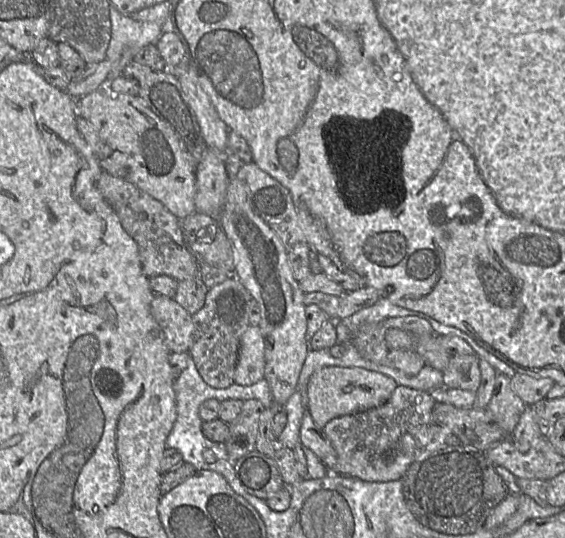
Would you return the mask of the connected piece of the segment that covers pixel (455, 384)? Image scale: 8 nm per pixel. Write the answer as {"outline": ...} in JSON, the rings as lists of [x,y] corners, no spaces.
{"outline":[[[452,354],[442,373],[445,387],[476,393],[481,381],[479,357],[476,354]]]}

